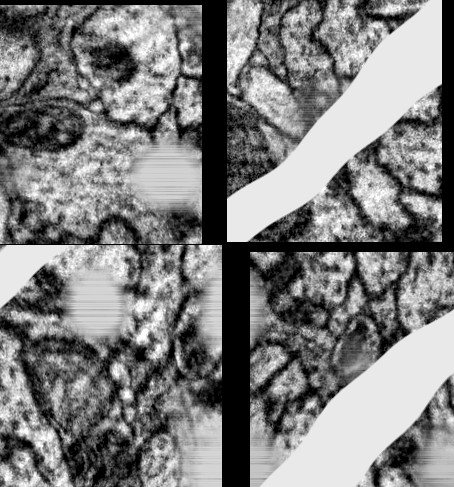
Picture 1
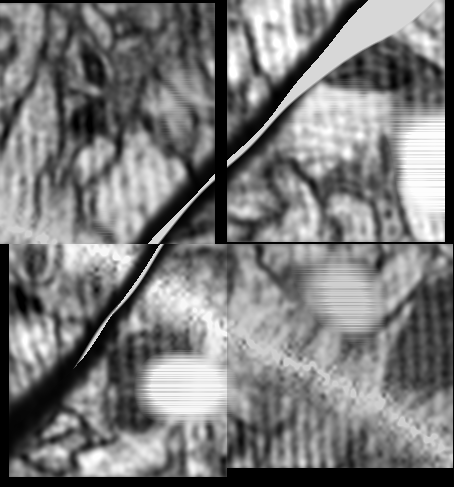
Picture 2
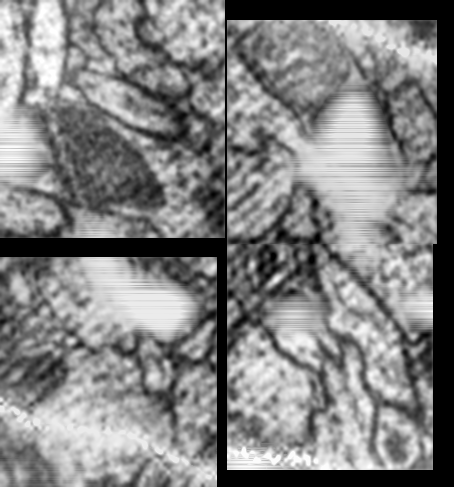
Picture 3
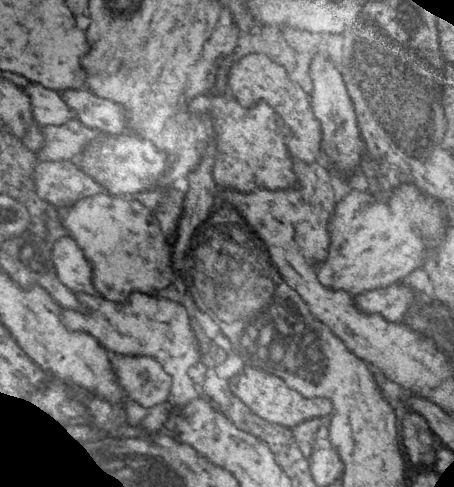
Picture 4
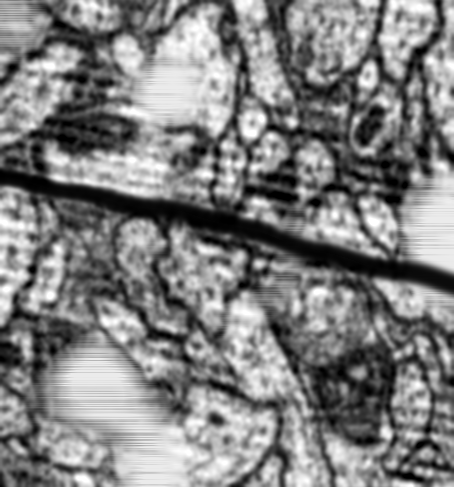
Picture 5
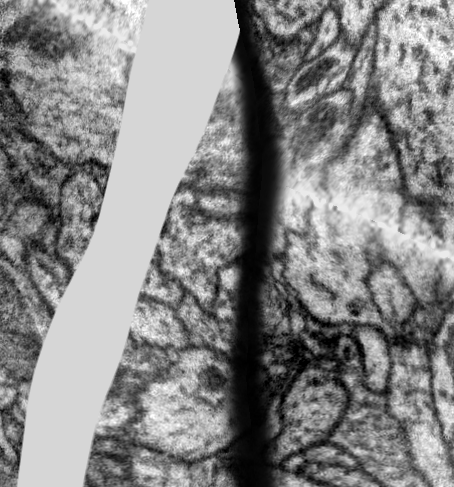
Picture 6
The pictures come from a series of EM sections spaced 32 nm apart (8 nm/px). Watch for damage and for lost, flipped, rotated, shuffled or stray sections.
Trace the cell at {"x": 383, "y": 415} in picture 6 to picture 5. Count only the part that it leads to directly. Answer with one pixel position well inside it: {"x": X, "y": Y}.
{"x": 445, "y": 432}

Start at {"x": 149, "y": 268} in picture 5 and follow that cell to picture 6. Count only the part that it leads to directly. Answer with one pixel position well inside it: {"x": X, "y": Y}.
{"x": 82, "y": 202}

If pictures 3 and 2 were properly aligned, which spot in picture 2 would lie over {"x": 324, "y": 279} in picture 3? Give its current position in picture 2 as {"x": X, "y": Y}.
{"x": 47, "y": 108}

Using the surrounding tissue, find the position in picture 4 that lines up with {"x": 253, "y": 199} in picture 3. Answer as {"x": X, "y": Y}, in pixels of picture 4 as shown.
{"x": 373, "y": 255}

